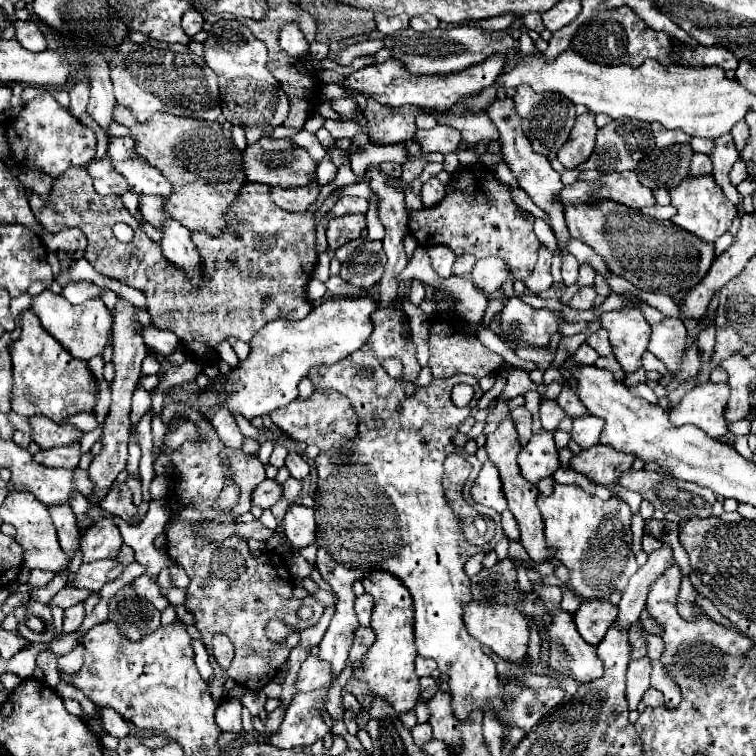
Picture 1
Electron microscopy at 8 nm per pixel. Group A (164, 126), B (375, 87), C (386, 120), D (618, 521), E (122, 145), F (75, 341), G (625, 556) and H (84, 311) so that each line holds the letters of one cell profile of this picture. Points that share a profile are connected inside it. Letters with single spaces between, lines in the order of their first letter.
A
B
C
D G
E
F H

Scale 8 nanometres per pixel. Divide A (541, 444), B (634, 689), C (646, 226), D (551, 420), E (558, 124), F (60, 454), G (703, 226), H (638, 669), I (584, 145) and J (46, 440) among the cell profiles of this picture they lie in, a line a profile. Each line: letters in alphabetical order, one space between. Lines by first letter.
A
B H
C
D
E
F
G
I
J

